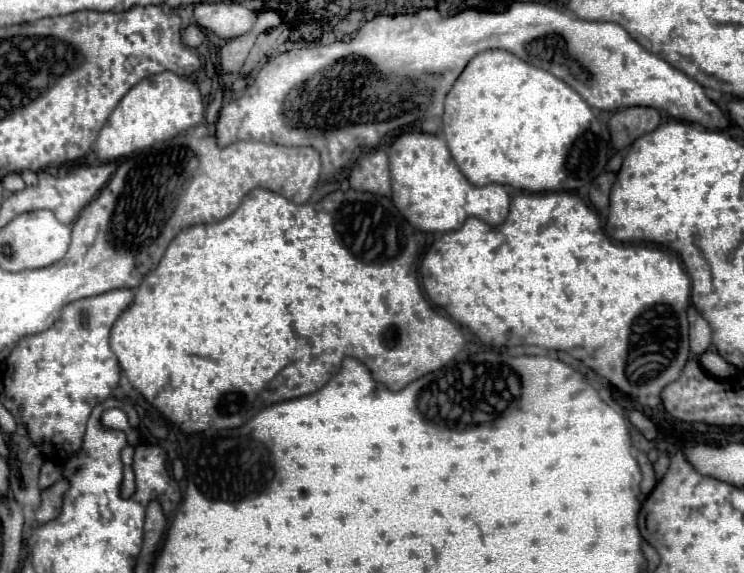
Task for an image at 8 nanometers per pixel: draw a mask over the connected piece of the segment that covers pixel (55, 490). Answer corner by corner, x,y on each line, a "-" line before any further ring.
57,481
55,485
51,485
51,487
47,487
47,489
41,491
41,507
35,513
35,519
39,523
51,521
59,513
59,509
61,509
61,497
63,497
65,489
67,489
67,481

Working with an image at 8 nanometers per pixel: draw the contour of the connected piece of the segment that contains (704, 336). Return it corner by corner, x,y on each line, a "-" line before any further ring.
693,307
687,309
687,319
689,319
689,345
691,345
691,353
695,357
699,357
711,345
711,327

